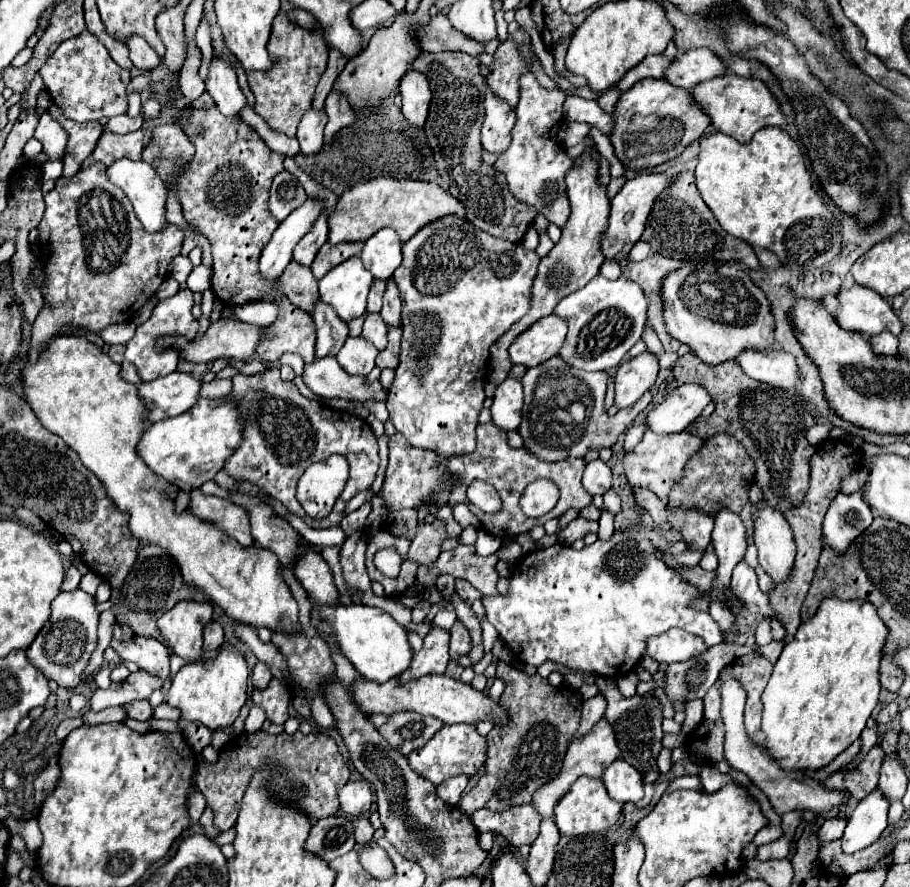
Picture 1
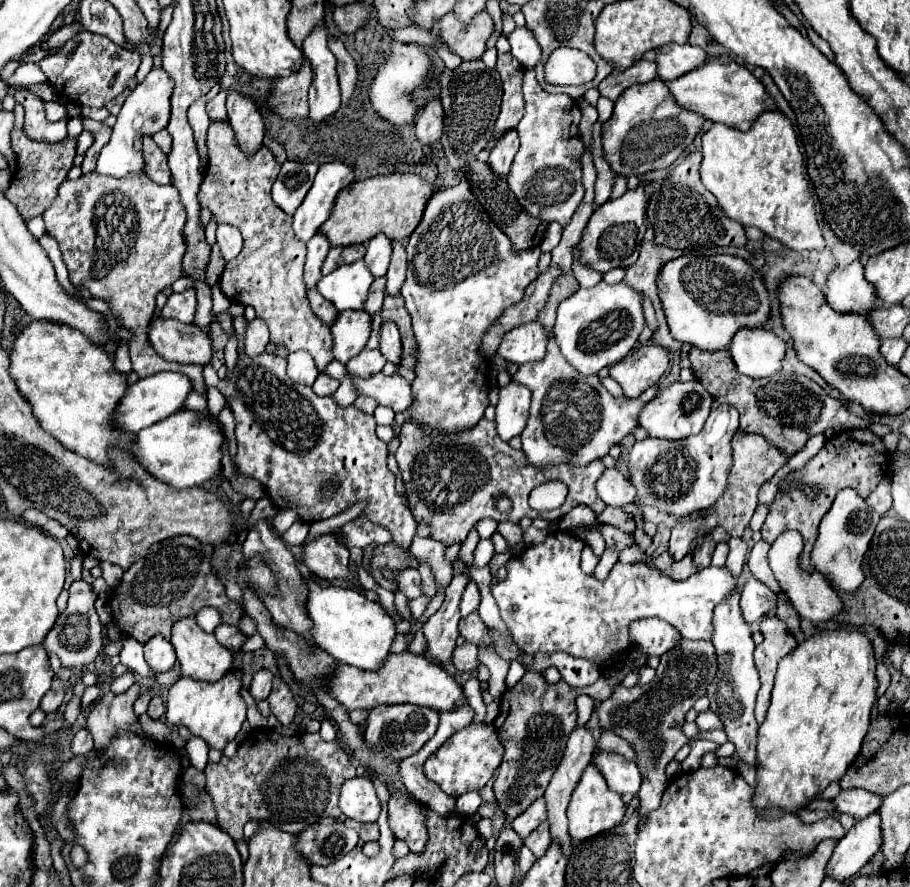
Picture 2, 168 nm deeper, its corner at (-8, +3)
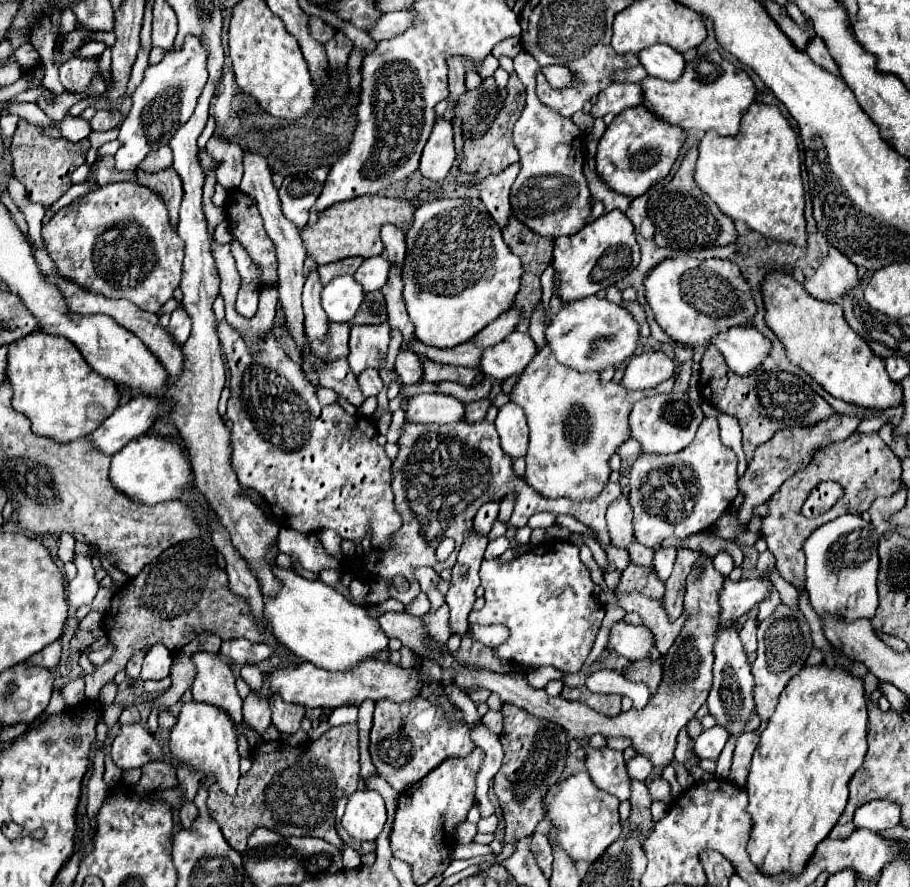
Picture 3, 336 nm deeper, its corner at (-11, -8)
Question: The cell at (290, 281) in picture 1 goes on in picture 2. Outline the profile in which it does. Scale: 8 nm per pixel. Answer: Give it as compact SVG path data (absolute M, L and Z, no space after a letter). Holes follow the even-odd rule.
M310 288L308 290L308 300L310 300L310 306L312 306L312 312L322 320L326 322L328 326L334 322L338 310L334 308L334 304L330 304L330 300L326 300L320 292L316 292L316 288Z

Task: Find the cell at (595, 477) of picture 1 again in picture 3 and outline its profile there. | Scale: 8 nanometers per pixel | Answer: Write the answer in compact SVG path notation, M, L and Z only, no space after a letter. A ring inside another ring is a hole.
M621 495L615 503L609 505L607 509L607 527L609 527L609 537L613 547L627 549L629 543L633 541L633 525L631 525L631 505L627 497Z

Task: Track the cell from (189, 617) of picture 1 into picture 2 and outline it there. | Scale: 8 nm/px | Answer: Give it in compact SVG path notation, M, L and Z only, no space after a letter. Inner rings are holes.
M186 616L178 622L174 622L172 638L170 638L178 662L182 664L182 676L190 676L194 680L208 680L216 682L220 680L228 670L232 670L232 652L224 646L220 646L214 638L214 634L206 634L198 624L194 616Z

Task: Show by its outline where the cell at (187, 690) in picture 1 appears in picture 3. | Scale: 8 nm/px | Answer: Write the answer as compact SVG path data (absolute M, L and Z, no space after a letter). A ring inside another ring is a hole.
M197 701L183 703L179 711L179 721L169 735L169 749L179 763L203 771L205 777L213 777L215 783L221 787L221 791L225 791L227 795L237 793L241 777L239 753L237 753L237 727L233 725L233 721L225 711Z

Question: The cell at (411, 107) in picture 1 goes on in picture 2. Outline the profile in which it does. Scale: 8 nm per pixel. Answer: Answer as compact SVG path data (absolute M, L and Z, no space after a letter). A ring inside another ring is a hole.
M430 98L416 118L416 136L424 144L434 144L442 136L442 104L438 98Z

